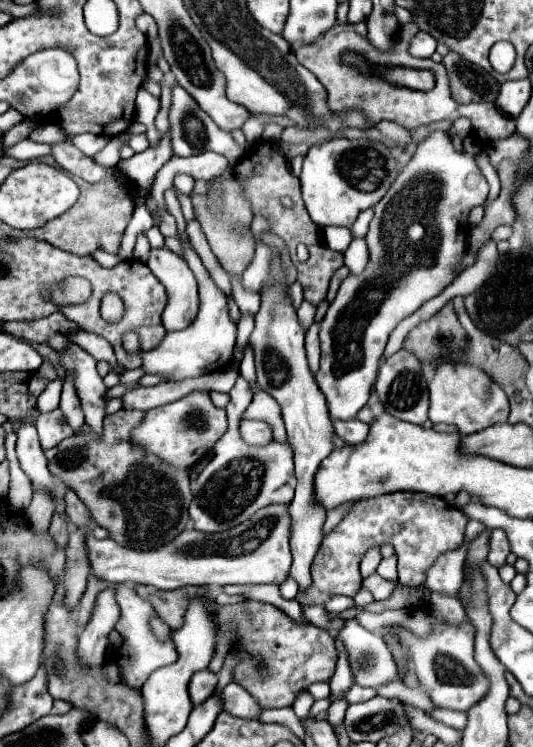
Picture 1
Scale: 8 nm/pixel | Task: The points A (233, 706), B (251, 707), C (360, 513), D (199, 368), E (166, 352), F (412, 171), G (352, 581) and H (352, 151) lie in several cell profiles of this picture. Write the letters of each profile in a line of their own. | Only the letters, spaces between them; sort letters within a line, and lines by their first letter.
A B
C G
D E
F
H

